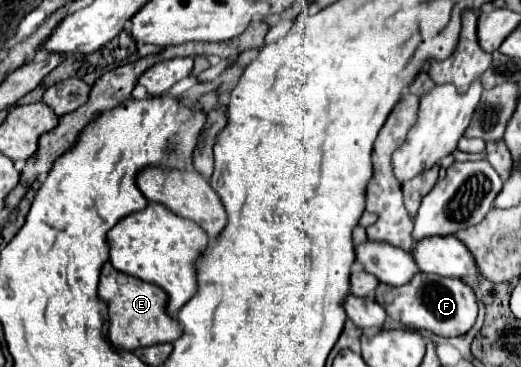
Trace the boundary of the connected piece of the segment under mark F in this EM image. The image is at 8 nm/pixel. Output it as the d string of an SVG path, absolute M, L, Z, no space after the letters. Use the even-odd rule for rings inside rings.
M417 274L407 286L387 286L379 284L377 302L387 310L389 318L415 328L429 330L439 336L463 336L467 334L477 320L477 298L475 292L461 280L439 278L435 274Z

